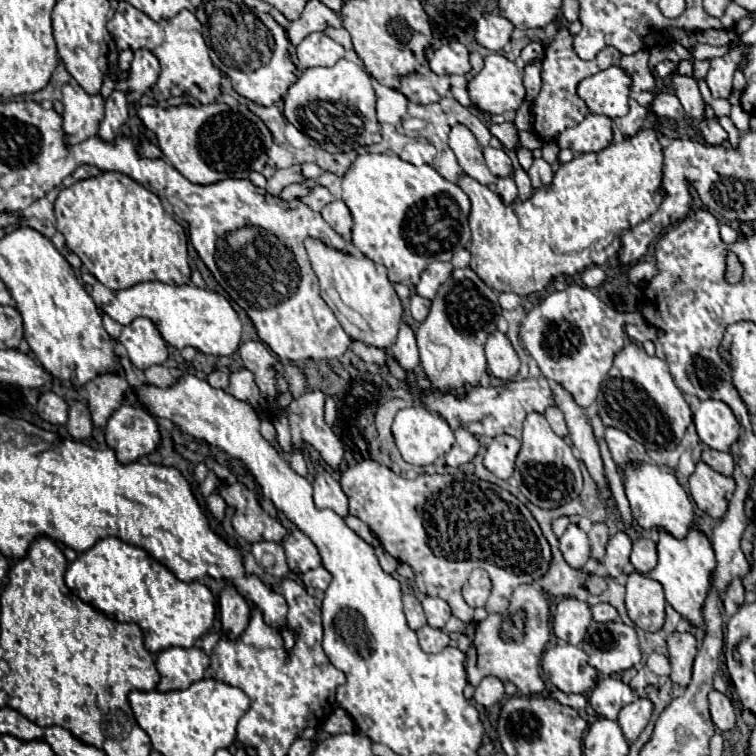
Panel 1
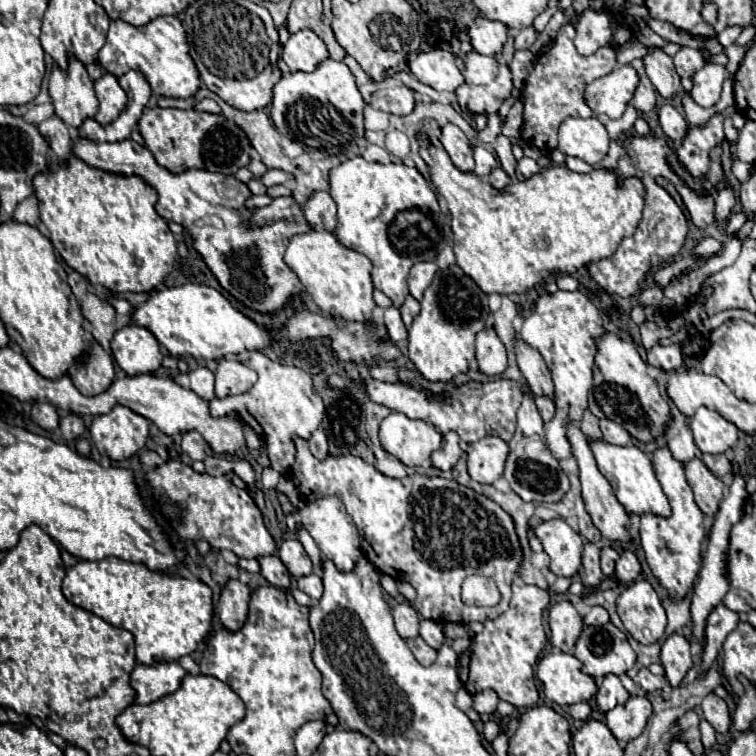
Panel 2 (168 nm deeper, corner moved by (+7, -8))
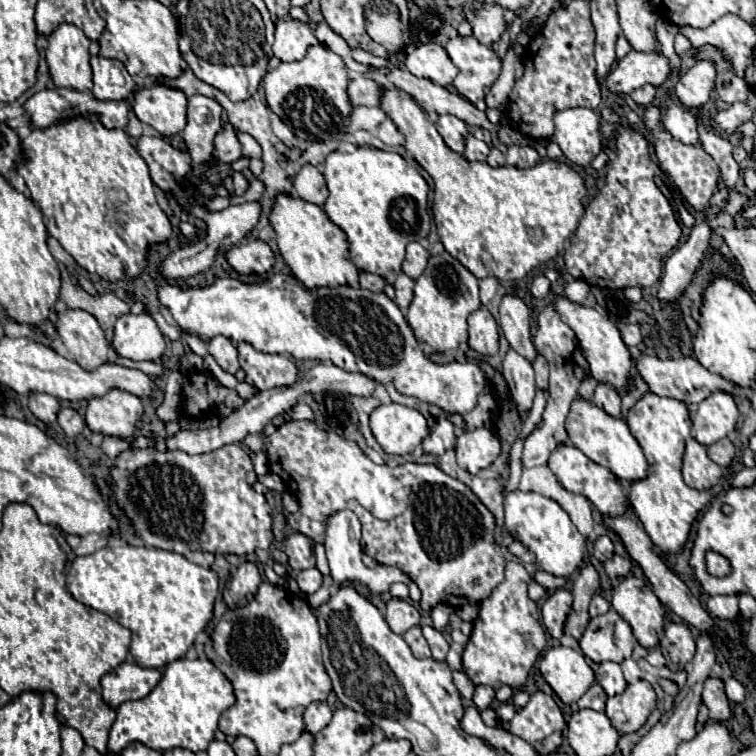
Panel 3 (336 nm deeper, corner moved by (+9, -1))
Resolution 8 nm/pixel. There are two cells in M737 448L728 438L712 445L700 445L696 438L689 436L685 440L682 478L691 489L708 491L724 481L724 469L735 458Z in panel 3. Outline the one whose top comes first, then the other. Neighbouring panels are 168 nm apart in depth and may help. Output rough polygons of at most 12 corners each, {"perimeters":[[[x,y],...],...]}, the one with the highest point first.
{"perimeters":[[[692,435],[685,440],[681,472],[691,489],[708,491],[724,469]],[[723,438],[706,446],[709,459],[725,469],[735,458],[737,448]]]}

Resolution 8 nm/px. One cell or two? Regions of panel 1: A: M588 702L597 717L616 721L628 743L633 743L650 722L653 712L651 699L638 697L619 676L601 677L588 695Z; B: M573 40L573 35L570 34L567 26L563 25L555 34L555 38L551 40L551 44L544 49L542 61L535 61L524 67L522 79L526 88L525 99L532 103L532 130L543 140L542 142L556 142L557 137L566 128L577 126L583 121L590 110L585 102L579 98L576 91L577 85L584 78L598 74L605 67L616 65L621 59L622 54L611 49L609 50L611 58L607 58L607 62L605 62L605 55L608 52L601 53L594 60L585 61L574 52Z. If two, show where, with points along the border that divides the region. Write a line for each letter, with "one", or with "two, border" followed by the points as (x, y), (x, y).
A: two, border (637, 696), (618, 713), (616, 721)
B: two, border (540, 61), (540, 90), (532, 102)

